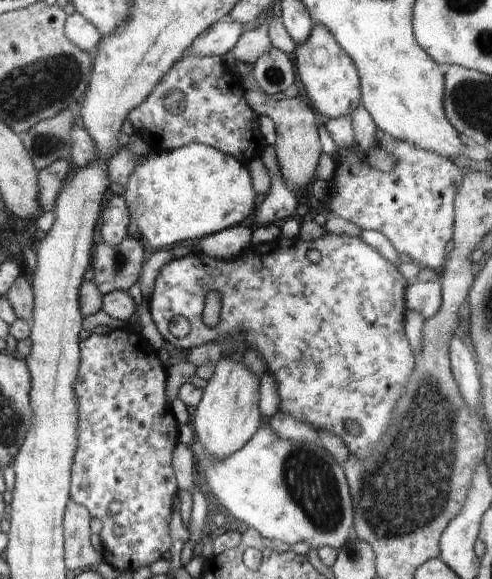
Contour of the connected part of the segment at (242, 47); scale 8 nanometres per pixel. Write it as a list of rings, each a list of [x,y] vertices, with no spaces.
[[[263,25],[256,29],[241,33],[237,44],[233,47],[232,53],[237,62],[253,64],[262,54],[265,54],[272,47],[268,27]]]

